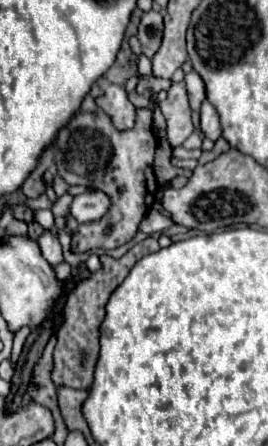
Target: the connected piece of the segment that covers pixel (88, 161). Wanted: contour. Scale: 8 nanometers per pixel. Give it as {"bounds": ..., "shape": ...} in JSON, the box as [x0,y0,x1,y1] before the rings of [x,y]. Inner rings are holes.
{"bounds":[55,109,157,251],"shape":[[[137,109],[137,123],[129,131],[117,131],[103,111],[81,111],[59,131],[55,139],[55,165],[59,175],[69,185],[89,185],[91,189],[105,191],[113,201],[103,219],[79,225],[79,231],[73,239],[75,251],[87,251],[93,247],[115,249],[133,239],[139,221],[151,209],[157,193],[157,179],[153,173],[155,147],[157,137],[151,125],[149,109]],[[109,227],[111,231],[107,233]]]}

